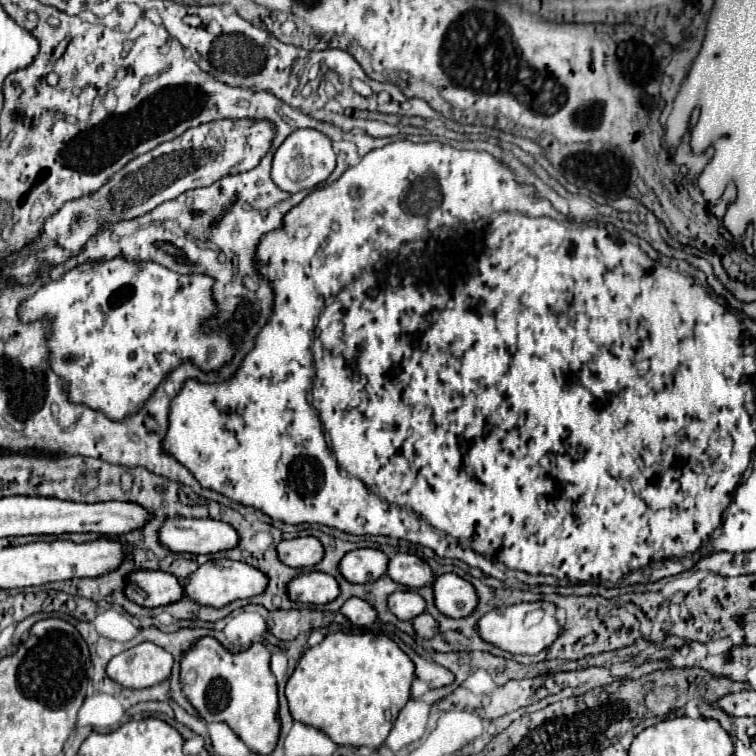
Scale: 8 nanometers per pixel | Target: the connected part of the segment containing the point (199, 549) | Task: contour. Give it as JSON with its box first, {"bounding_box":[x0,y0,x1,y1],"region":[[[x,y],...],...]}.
{"bounding_box":[160,518,240,554],"region":[[[178,518],[178,520],[166,520],[160,532],[160,540],[172,552],[214,554],[236,548],[240,536],[230,524],[222,520]]]}

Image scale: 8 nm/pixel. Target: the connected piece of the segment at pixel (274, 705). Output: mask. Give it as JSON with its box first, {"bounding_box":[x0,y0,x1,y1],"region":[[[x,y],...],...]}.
{"bounding_box":[180,638,278,754],"region":[[[216,638],[196,640],[180,662],[180,684],[188,702],[206,722],[226,722],[252,752],[270,754],[278,742],[278,690],[270,672],[270,652],[256,642],[244,652],[228,652]]]}

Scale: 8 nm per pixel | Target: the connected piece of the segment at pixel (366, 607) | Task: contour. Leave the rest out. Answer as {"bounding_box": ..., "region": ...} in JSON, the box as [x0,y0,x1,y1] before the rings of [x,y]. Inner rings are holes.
{"bounding_box":[340,598,378,626],"region":[[[362,598],[346,600],[340,612],[356,626],[372,626],[374,622],[378,622],[378,612]]]}

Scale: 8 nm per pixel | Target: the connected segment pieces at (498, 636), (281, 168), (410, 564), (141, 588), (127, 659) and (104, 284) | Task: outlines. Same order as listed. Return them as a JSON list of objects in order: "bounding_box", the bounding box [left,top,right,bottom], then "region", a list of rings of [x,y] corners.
[{"bounding_box":[478,602,564,654],"region":[[[522,602],[514,606],[500,606],[484,614],[478,622],[478,632],[490,644],[508,650],[512,654],[538,654],[558,640],[564,626],[556,618],[556,606],[552,602]]]},{"bounding_box":[271,130,336,194],"region":[[[296,130],[292,132],[274,154],[271,168],[271,178],[282,190],[294,194],[300,190],[312,190],[322,184],[336,166],[336,154],[332,150],[330,138],[316,130]]]},{"bounding_box":[386,554,436,588],"region":[[[396,554],[390,558],[388,572],[386,572],[394,582],[408,586],[408,588],[422,588],[422,586],[432,586],[436,576],[432,568],[418,556],[414,554]]]},{"bounding_box":[126,570,184,608],"region":[[[140,570],[128,576],[126,596],[146,608],[158,608],[182,600],[184,586],[176,576],[170,576],[168,572]]]},{"bounding_box":[108,642,172,688],"region":[[[142,642],[108,662],[108,676],[126,688],[148,688],[170,676],[172,654],[154,642]]]},{"bounding_box":[20,256,234,420],"region":[[[122,256],[110,262],[84,264],[64,274],[58,282],[42,286],[32,298],[20,306],[20,318],[32,322],[38,318],[52,318],[50,326],[50,366],[68,382],[70,400],[88,404],[104,412],[112,420],[136,412],[166,378],[166,374],[184,360],[192,360],[202,370],[218,370],[234,354],[234,346],[226,330],[204,332],[204,320],[216,308],[210,296],[214,280],[204,274],[178,274],[154,262],[128,262]]]}]

